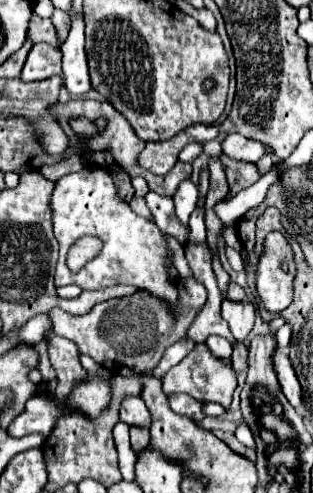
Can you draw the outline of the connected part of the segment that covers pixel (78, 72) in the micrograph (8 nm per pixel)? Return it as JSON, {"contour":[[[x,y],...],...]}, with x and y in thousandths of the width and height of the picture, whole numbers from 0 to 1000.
{"contour":[[[252,32],[227,37],[227,65],[195,93],[195,105],[201,105],[201,170],[240,195],[265,195],[291,183],[265,61],[272,61],[265,41]]]}

